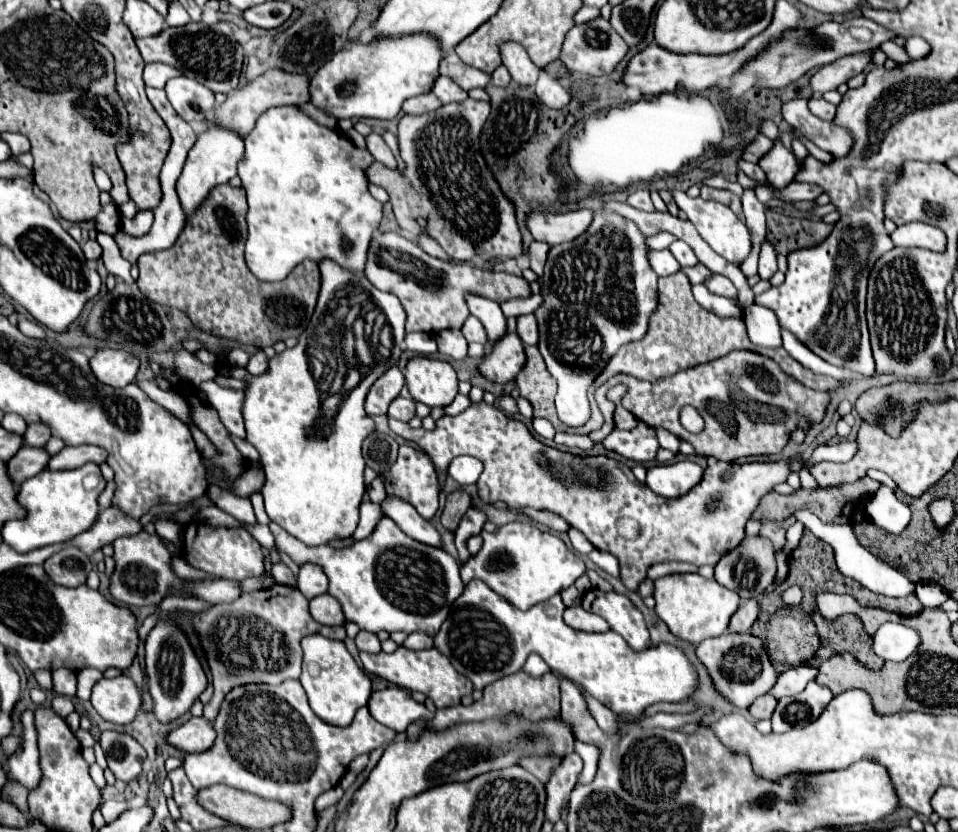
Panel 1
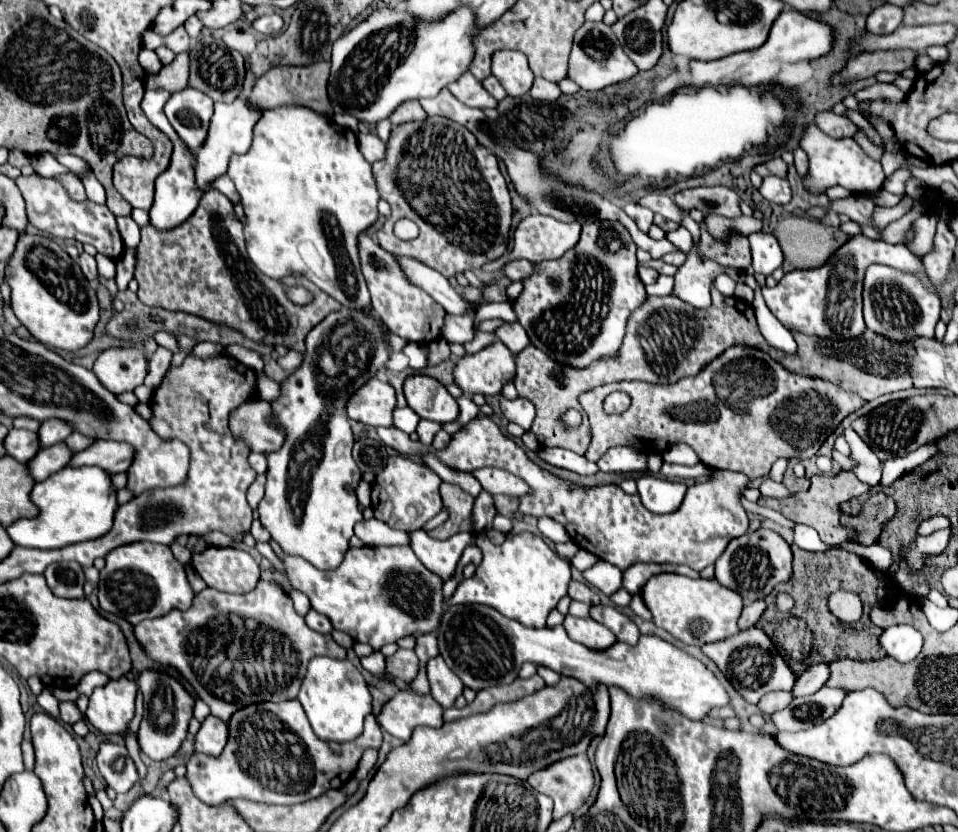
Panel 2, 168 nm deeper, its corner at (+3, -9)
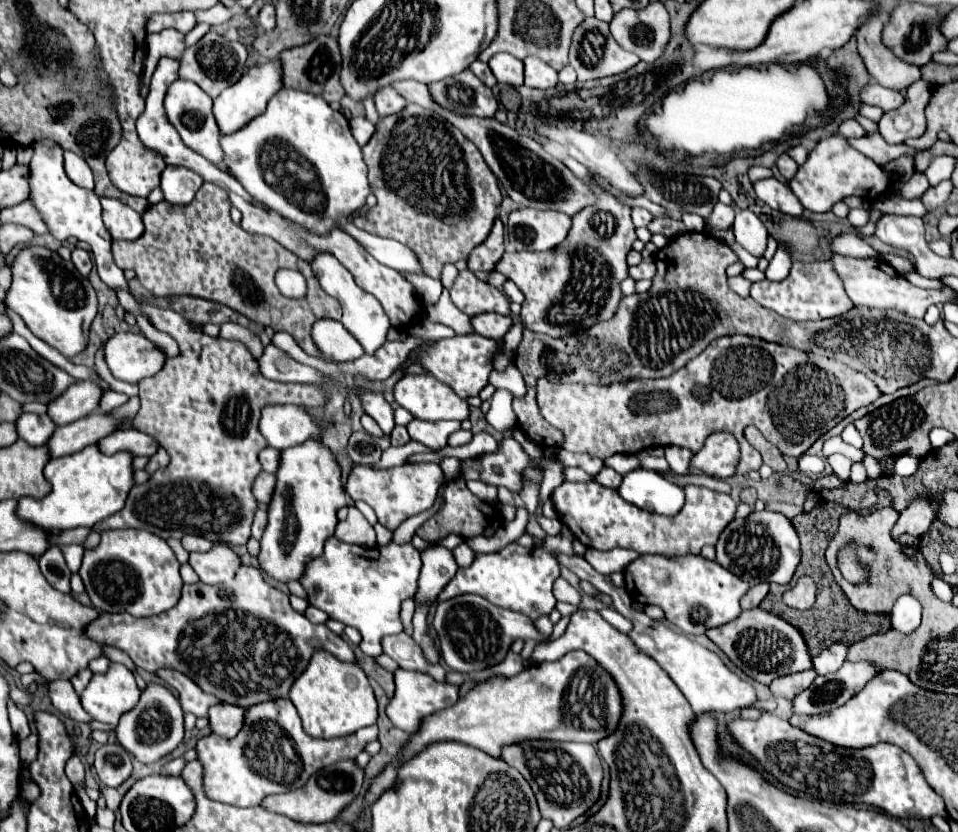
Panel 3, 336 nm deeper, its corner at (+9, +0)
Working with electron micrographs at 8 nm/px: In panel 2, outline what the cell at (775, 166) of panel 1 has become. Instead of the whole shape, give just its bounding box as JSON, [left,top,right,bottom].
[759,176,791,204]

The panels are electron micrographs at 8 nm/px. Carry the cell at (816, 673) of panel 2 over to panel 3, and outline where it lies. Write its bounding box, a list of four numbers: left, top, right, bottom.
[813,643,847,675]

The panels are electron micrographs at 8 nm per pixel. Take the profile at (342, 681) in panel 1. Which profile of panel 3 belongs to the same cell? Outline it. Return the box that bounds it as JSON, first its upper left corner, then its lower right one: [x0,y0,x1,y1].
[289,651,377,737]

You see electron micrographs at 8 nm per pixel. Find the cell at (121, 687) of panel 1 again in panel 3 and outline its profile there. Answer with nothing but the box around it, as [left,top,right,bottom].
[81,663,139,725]

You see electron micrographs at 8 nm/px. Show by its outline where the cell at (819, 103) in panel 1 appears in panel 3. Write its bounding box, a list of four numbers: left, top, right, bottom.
[839,119,867,139]

